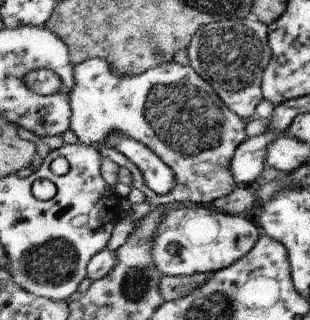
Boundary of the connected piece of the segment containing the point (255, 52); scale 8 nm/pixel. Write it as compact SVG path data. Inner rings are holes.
M251 16L212 21L194 33L186 47L189 66L245 122L253 118L256 105L263 99L261 77L270 59L267 31L266 25Z

